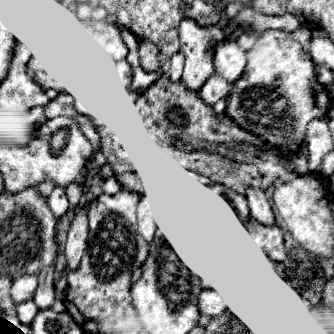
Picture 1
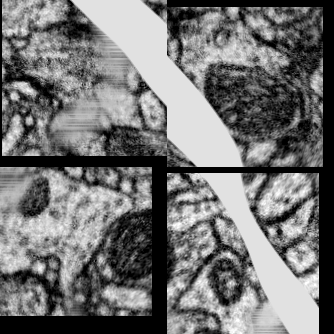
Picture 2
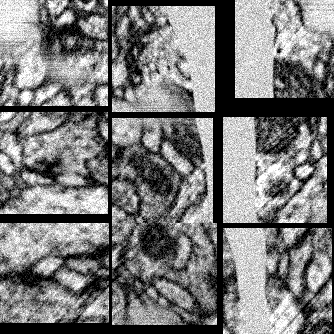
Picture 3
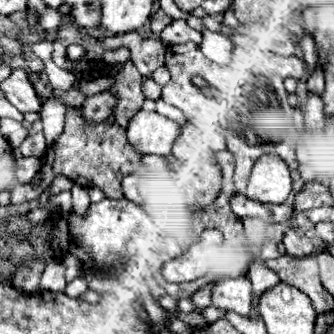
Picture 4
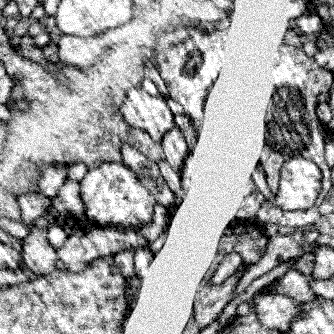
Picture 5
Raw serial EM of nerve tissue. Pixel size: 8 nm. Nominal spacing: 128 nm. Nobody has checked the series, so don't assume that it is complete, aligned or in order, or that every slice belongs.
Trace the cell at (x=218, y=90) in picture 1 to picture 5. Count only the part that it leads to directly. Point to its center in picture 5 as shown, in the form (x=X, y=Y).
(x=174, y=144)

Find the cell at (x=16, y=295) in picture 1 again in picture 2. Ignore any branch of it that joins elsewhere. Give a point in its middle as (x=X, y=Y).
(x=39, y=217)

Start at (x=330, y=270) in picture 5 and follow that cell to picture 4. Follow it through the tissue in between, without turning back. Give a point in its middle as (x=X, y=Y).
(x=298, y=244)

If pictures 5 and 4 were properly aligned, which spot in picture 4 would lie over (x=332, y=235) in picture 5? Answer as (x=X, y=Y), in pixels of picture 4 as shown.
(x=303, y=233)

